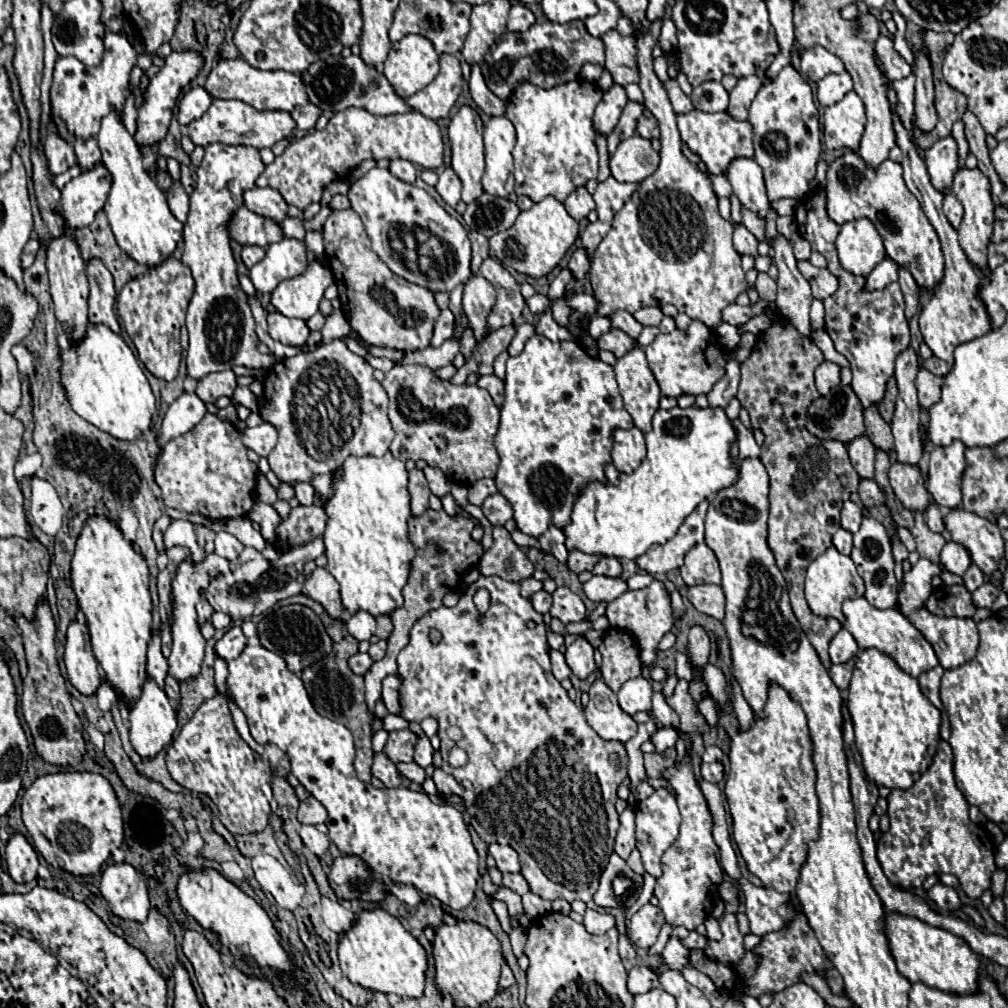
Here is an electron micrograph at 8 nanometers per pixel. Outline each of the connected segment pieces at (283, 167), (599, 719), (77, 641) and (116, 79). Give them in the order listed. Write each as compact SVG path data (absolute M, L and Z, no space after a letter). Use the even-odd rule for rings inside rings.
M346 108L344 112L336 112L324 130L310 132L304 138L292 142L284 154L276 156L274 162L264 168L256 180L256 186L276 188L288 204L304 210L308 204L320 202L322 188L326 188L332 180L344 178L346 172L352 172L364 160L382 158L404 158L422 168L440 168L444 164L444 142L440 126L420 112L374 116L364 108Z
M600 672L590 686L588 696L590 702L584 712L588 724L598 736L602 736L604 740L628 742L636 734L636 722L626 712L622 712L616 694L604 684Z
M78 620L70 622L64 646L66 646L64 664L68 670L70 682L86 696L96 694L96 690L102 682L102 670L94 658L92 646L90 646L88 626Z
M106 32L104 34L104 60L100 66L88 68L80 60L74 60L72 56L68 58L58 58L54 66L54 82L50 88L50 100L52 100L52 114L56 118L62 118L66 128L70 130L72 136L80 138L90 138L98 134L100 120L110 114L112 110L122 112L124 102L128 98L128 82L130 82L130 70L136 66L136 50L128 44L124 34L114 34Z

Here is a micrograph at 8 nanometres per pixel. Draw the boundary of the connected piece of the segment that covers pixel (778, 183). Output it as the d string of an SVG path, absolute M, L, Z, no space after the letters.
M792 66L782 68L778 78L764 84L752 100L748 122L754 126L754 160L764 170L768 200L806 196L820 158L820 122L808 82Z

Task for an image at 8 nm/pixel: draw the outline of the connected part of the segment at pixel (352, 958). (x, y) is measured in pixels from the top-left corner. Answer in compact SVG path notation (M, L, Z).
M384 908L360 910L352 928L344 932L338 942L338 960L342 972L350 982L360 984L368 990L420 998L424 994L426 980L426 952L422 944Z

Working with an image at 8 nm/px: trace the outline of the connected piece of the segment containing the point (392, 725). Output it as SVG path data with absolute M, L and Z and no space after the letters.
M388 714L382 722L384 722L384 730L386 732L394 732L394 730L408 728L408 722L402 716L398 716L398 714Z

